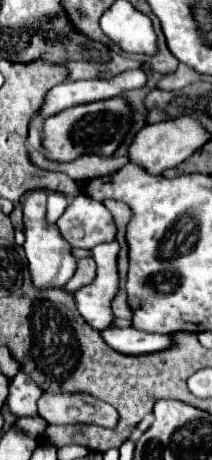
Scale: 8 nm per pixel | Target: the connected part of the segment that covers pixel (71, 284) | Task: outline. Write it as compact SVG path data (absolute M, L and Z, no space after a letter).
M91 256L81 258L81 260L77 260L77 270L75 270L73 278L63 286L63 290L73 292L73 290L89 284L93 278L95 278L95 262L93 262L93 258Z

